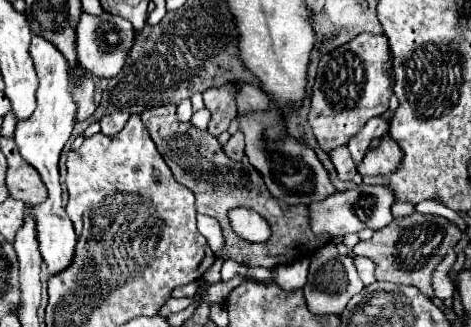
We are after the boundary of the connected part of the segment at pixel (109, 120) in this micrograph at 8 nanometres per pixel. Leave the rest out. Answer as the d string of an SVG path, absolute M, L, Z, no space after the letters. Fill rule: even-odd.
M113 113L113 115L105 115L99 119L101 125L101 133L105 135L115 135L123 129L123 123L129 119L127 113Z

